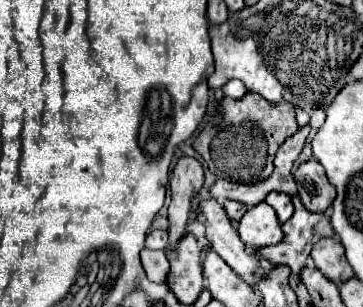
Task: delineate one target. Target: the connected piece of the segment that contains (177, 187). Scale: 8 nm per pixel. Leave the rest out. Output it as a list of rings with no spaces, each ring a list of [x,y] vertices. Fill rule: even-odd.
[[[177,158],[169,184],[173,194],[173,202],[169,206],[169,246],[175,246],[185,234],[185,224],[191,212],[191,196],[203,186],[203,166],[195,158]]]

